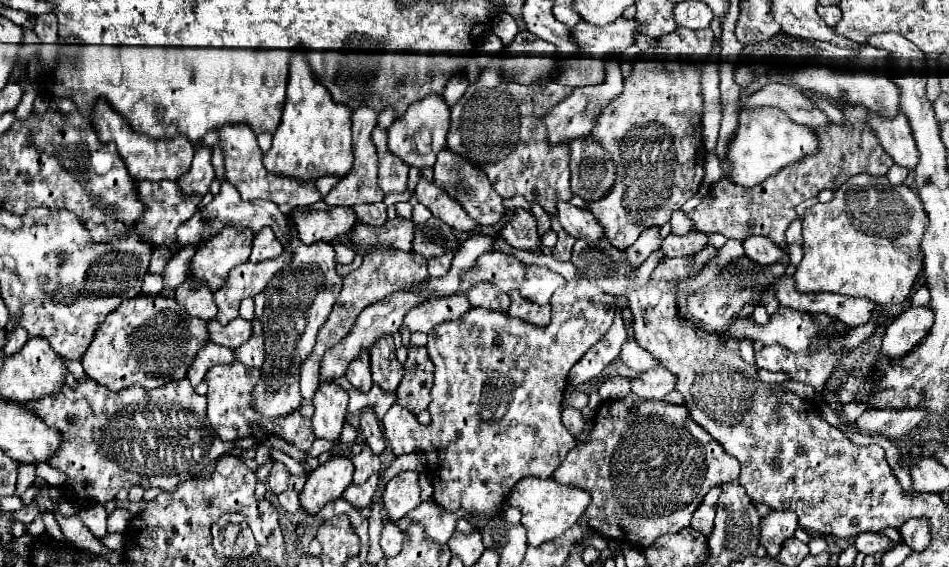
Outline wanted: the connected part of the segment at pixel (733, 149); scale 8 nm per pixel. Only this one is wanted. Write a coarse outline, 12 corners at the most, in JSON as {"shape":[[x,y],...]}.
{"shape":[[741,109],[731,181],[759,185],[809,157],[817,131],[781,109]]}

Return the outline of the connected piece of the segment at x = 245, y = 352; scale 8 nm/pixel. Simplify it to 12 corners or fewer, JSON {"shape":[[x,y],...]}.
{"shape":[[253,319],[251,341],[235,349],[237,361],[261,369],[265,353],[261,323]]}

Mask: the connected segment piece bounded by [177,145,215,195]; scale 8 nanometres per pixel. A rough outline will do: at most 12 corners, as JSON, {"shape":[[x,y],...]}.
{"shape":[[195,149],[191,169],[177,183],[205,195],[215,179],[211,149]]}

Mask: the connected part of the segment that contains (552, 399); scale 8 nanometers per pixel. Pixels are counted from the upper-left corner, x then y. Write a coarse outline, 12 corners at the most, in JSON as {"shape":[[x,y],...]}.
{"shape":[[585,277],[551,323],[469,309],[435,325],[431,423],[391,405],[395,455],[483,529],[577,439],[569,369],[611,327]]}

